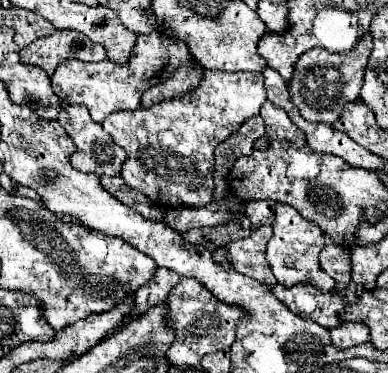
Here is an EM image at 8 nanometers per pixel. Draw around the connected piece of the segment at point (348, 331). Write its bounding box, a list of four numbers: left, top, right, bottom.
[330,322,370,350]

